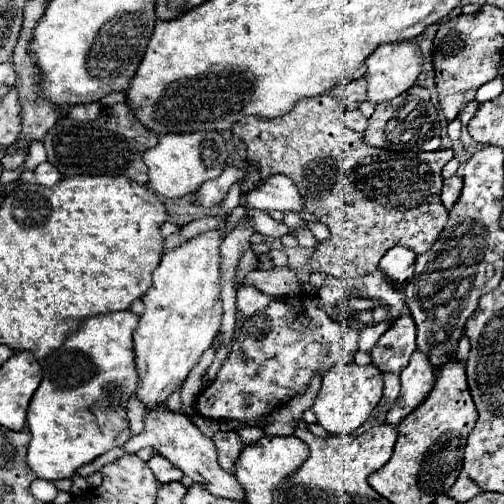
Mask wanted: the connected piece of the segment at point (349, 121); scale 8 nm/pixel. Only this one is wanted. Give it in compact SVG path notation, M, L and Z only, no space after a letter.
M348 110L344 114L344 124L356 132L364 132L368 126L368 118L360 110Z

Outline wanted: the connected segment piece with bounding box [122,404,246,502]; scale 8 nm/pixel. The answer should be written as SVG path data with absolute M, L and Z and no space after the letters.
M156 404L154 408L146 410L146 426L144 426L144 432L138 434L138 436L132 436L122 448L126 452L136 454L138 450L142 450L146 446L156 448L158 454L162 454L174 466L178 466L188 478L192 478L192 482L204 484L214 496L228 498L228 500L236 500L236 502L244 502L246 500L244 488L234 478L234 474L230 474L230 472L226 472L226 470L220 468L214 442L208 436L204 436L192 424L192 420L188 416L184 416L182 412L172 412L166 404Z

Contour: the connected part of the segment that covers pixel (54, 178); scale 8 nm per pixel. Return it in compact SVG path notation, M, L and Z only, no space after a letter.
M42 162L40 166L36 166L34 170L22 170L18 182L22 184L42 184L42 186L54 186L60 180L60 172L58 168L52 168L52 164Z

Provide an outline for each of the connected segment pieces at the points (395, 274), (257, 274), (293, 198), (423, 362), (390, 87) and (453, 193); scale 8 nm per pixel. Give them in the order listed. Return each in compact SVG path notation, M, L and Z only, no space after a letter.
M394 246L380 260L378 268L392 286L404 290L414 276L414 262L416 262L416 254L410 248Z
M278 266L270 270L252 270L246 274L244 284L254 284L260 292L268 296L298 296L302 292L296 278L296 270L290 266Z
M272 176L258 190L246 194L246 204L258 210L280 210L280 212L302 212L304 200L294 186L294 182L286 176Z
M414 352L410 364L402 370L400 376L402 376L400 398L386 416L386 422L392 426L398 426L404 420L404 416L408 416L414 408L418 408L426 400L436 380L434 368L430 368L430 362L420 352Z
M402 40L402 42L378 46L366 60L366 66L368 66L368 74L366 74L368 102L374 102L374 104L390 102L392 98L406 92L416 82L418 74L422 72L422 64L424 64L424 54L418 48L416 40Z
M450 176L450 178L446 178L444 180L444 188L442 188L442 202L444 202L444 206L450 210L454 204L456 204L456 200L458 200L458 196L460 196L460 190L462 190L462 176Z

